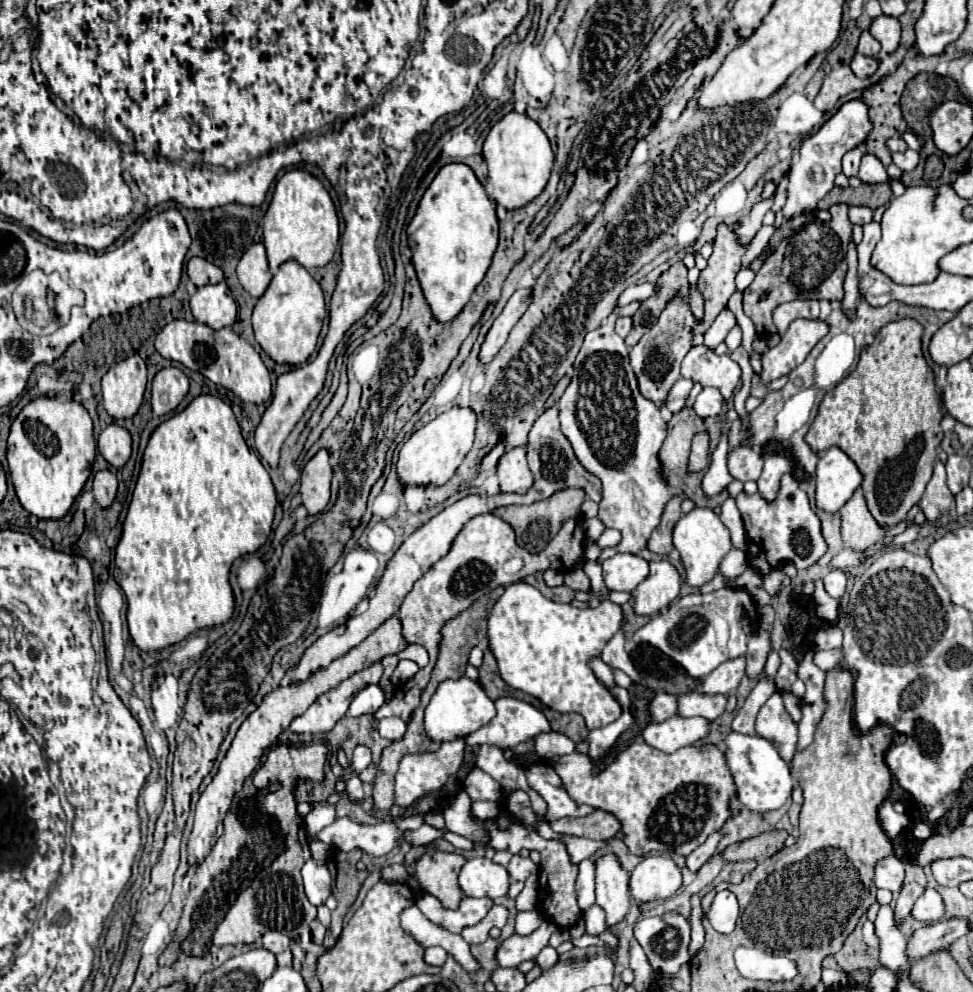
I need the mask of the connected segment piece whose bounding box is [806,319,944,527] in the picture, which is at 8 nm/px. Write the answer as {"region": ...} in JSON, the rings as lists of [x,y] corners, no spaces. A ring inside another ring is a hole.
{"region":[[[900,319],[884,325],[878,331],[874,343],[862,351],[858,367],[824,395],[818,415],[806,435],[806,443],[816,453],[836,445],[858,465],[860,473],[864,475],[862,489],[868,501],[868,509],[880,525],[888,527],[900,523],[910,507],[920,501],[932,477],[936,449],[944,437],[944,431],[940,427],[942,403],[934,383],[934,371],[922,355],[922,335],[924,327],[916,319]]]}

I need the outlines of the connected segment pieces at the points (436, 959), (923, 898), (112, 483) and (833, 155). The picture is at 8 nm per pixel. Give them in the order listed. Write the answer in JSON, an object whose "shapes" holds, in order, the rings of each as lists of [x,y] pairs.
{"shapes":[[[[428,947],[426,955],[424,955],[426,963],[434,965],[434,967],[442,967],[444,961],[446,961],[446,957],[448,957],[448,953],[442,947]]],[[[926,887],[924,893],[918,897],[914,909],[912,909],[912,917],[918,919],[918,921],[924,921],[924,923],[934,923],[934,921],[940,921],[946,913],[946,907],[944,907],[944,899],[942,895],[932,889],[932,887]]],[[[104,469],[94,475],[94,497],[102,509],[108,509],[112,505],[116,491],[118,491],[118,479],[112,471]]],[[[854,99],[854,101],[844,103],[838,109],[838,113],[820,127],[816,135],[802,141],[798,159],[792,163],[790,173],[788,173],[788,197],[782,209],[784,219],[792,219],[792,217],[798,217],[802,213],[816,209],[816,203],[832,191],[834,179],[842,171],[840,163],[842,163],[844,153],[858,147],[866,139],[870,129],[872,129],[872,123],[868,123],[868,107],[864,107],[860,99]]]]}

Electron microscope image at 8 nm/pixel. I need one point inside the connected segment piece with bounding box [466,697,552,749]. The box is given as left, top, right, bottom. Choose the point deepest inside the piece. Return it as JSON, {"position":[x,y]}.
{"position":[516,722]}

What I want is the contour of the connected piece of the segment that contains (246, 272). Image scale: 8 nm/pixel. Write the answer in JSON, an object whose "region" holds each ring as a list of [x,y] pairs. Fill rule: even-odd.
{"region":[[[252,245],[240,259],[238,263],[238,279],[240,285],[252,295],[252,297],[262,297],[264,291],[268,289],[270,281],[272,281],[272,273],[268,269],[268,261],[266,261],[266,251],[264,245]]]}

